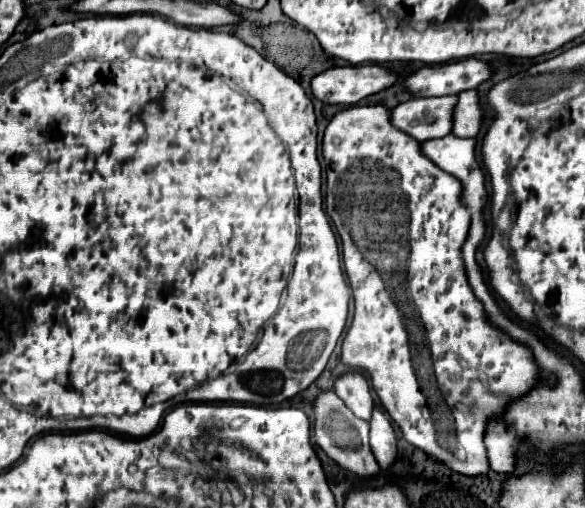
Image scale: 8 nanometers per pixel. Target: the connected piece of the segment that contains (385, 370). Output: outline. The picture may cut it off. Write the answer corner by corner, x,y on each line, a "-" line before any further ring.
382,105
348,107
348,109
336,113
334,119
328,123
328,127
324,131
322,155
324,155
324,161
326,161
326,181
328,181
326,211
328,211
330,219
334,221
338,233
340,233
340,239
342,239
342,259
344,259
344,267
346,267
350,287
354,291
354,303
356,303
352,325
350,325
346,337
344,337
344,343
342,343
342,361
346,365
358,369
358,371
370,373
374,391
378,393
378,397
380,397
382,405
386,407
386,411
390,413
390,417
400,425
400,429
402,429
408,443
412,443
414,447
426,451
428,455
436,457
438,461
446,463
446,467
450,467
452,471
456,471
460,475
472,475
472,477
474,475
476,477
486,475
490,471
490,467
488,467
486,447
482,443
484,423
486,423
486,419
490,415
498,415
498,411
504,411
504,405
506,405
508,397
514,397
514,395
518,397
518,395
530,391
536,385
538,369
534,365
534,359
532,359
530,351
524,345
520,345
516,341
510,343
510,337
506,333
503,332
502,334
502,331
496,331
494,325
488,323
488,319
486,319
486,315
482,311
482,303
474,297
474,293
472,293
472,289
470,289
470,285
466,281
464,263
460,259
460,247
462,247
462,243
466,239
466,233
468,233
470,215
468,215
468,209
460,203
460,191
462,191
460,181
456,177
448,175
446,171
442,171
440,167
436,167
430,159
426,159
420,153
420,143
416,139
410,139
410,135
406,135
400,129
392,127
390,125
390,111
386,107
382,107

